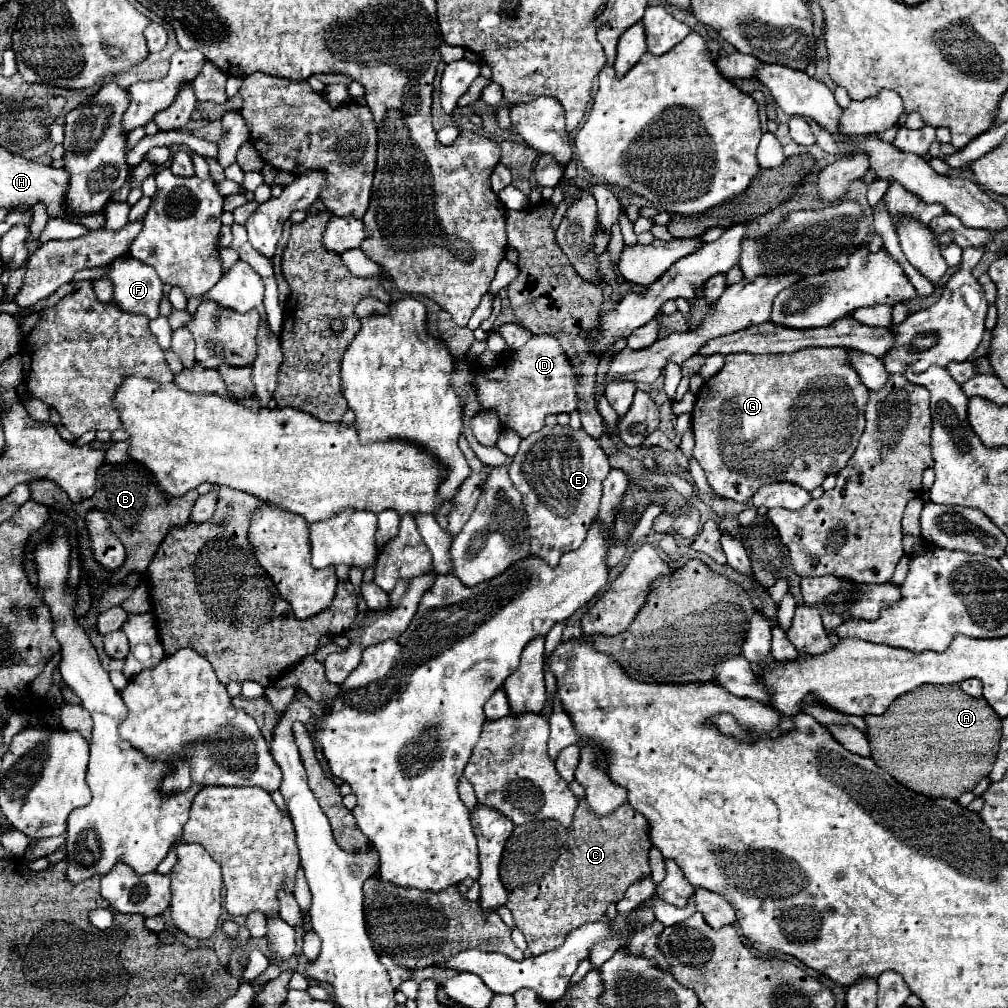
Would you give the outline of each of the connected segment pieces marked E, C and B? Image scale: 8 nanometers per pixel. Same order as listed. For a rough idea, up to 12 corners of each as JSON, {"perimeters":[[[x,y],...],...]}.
{"perimeters":[[[544,426],[510,480],[530,554],[556,566],[598,514],[610,462],[596,438]],[[628,802],[516,826],[500,878],[532,954],[650,874]],[[134,460],[102,466],[96,494],[68,512],[102,510],[126,548],[116,584],[144,572],[196,498],[164,498]]]}

